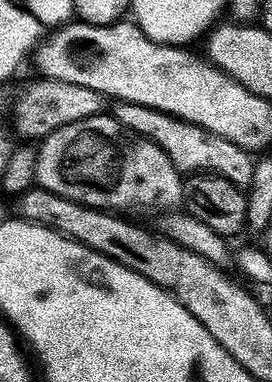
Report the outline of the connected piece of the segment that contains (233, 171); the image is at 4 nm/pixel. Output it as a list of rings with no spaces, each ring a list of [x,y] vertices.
[[[117,103],[114,115],[119,124],[132,128],[139,136],[147,136],[168,155],[176,169],[182,174],[213,173],[228,179],[235,187],[247,189],[252,176],[253,157],[244,148],[234,142],[222,138],[213,132],[191,124],[188,121],[176,119],[158,109],[146,105]]]

